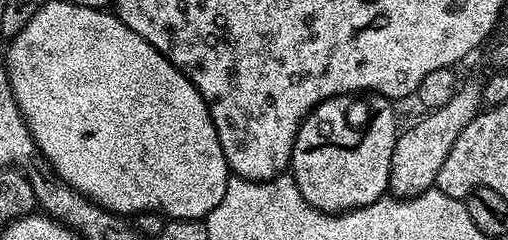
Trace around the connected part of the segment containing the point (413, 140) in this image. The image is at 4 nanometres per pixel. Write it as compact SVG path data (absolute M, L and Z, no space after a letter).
M462 80L457 86L455 95L451 95L451 103L424 114L422 121L414 123L410 129L402 128L397 134L395 151L391 155L391 175L389 189L398 197L414 197L437 184L439 167L443 167L443 159L447 159L451 147L455 147L455 139L471 119L481 112L482 82Z

